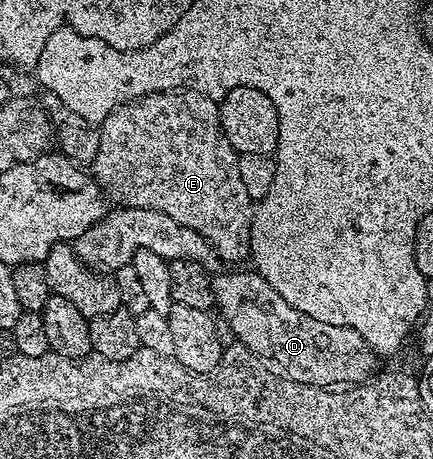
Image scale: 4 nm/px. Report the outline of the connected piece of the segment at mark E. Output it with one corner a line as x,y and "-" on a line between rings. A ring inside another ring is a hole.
186,90
184,93
162,93
159,95
144,95
142,99
134,99
132,103
125,103
116,107
99,125
99,153
95,153
95,161
91,165
91,174
97,180
101,190
105,192
114,204
121,207
150,207
156,211
167,213
171,221
199,233
207,240
210,247
218,256
230,259
233,265
237,265
241,258
248,256
253,241
253,212
255,200
249,196
239,174
239,161
237,150
227,141
227,137
221,131
221,108
218,100
208,99
205,95
199,95
195,91

